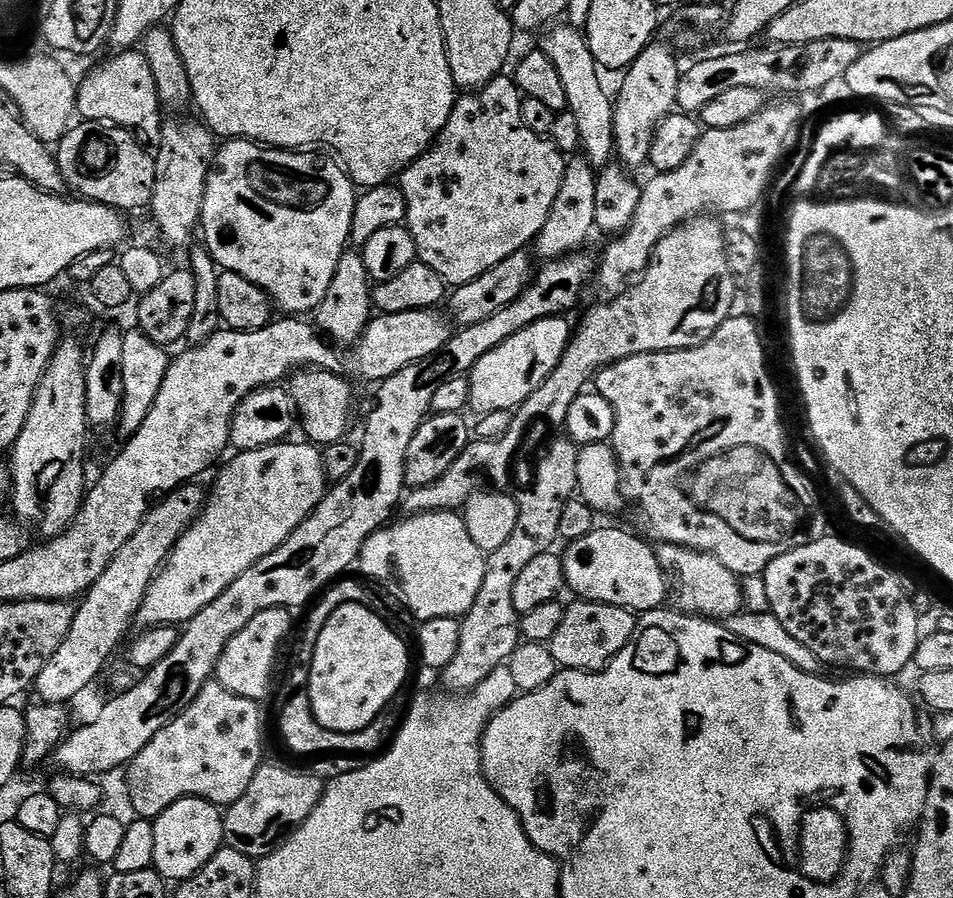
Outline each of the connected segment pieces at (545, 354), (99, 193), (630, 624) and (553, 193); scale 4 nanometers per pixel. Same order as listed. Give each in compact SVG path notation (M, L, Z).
M551 316L545 320L534 322L518 334L506 338L490 354L482 354L478 362L468 373L469 398L468 408L476 414L485 416L494 410L512 412L534 394L550 378L550 374L558 366L562 354L568 348L568 342L574 335L573 325L567 324L564 316Z
M80 122L69 127L54 152L65 185L73 188L77 197L94 204L117 210L147 209L154 194L156 161L153 153L149 149L147 152L135 138L129 129L103 122Z
M575 602L568 604L562 626L552 635L550 647L557 665L564 670L600 670L611 661L628 644L632 632L636 629L637 617L627 608L616 608L613 604L593 604L591 602Z
M504 74L495 76L483 88L477 88L461 95L452 108L446 126L440 131L440 135L436 137L431 147L425 150L416 161L408 165L398 177L398 187L406 198L404 219L408 233L414 238L419 263L430 266L430 270L438 273L443 278L445 285L448 286L459 286L474 282L474 278L486 274L486 270L498 266L498 262L510 258L510 254L527 249L535 241L536 235L542 230L542 226L546 226L546 218L550 218L550 206L554 206L554 198L558 198L558 186L562 186L566 163L565 153L561 152L551 139L534 134L534 130L530 130L527 128L526 122L522 122L522 106L520 105L522 93L516 87L515 79L508 77L507 80L506 77L507 75Z

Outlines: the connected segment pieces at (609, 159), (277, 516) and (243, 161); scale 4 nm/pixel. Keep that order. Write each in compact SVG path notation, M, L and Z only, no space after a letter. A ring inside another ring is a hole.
M556 26L547 33L542 44L542 50L550 62L558 69L562 77L562 87L566 90L567 111L574 114L578 121L578 134L580 135L580 148L583 159L587 160L593 168L599 170L607 164L613 163L616 151L616 139L614 138L614 107L610 99L610 92L600 88L601 69L598 67L594 54L590 54L585 33L581 29L571 26Z
M281 442L258 450L236 452L233 460L220 472L212 492L207 493L200 515L180 535L180 540L168 555L155 580L148 587L146 598L140 607L139 623L144 626L171 624L183 626L188 623L202 606L210 606L214 598L222 595L227 588L250 566L254 566L266 554L278 550L298 530L300 523L319 506L324 499L324 458L321 449L311 442L292 444Z
M229 139L227 142L221 143L216 153L216 159L212 161L208 170L206 194L202 198L199 231L202 236L204 232L203 247L208 249L208 255L216 263L217 269L242 274L242 278L246 278L246 282L254 282L254 286L261 288L279 311L280 308L284 311L281 313L312 314L322 302L322 298L326 298L326 290L330 290L330 282L334 282L334 270L338 270L338 262L352 239L352 219L358 188L335 159L327 160L324 156L308 156L305 158L304 164L299 164L296 160L292 161L292 156L291 151L270 149L250 140Z

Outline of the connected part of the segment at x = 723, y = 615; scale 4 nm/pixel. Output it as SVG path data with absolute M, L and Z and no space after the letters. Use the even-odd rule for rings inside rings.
M660 544L655 549L655 554L660 569L664 571L666 581L666 596L671 607L677 612L691 614L701 618L711 618L717 622L727 621L729 616L735 616L741 611L744 604L744 593L741 581L722 562L718 562L714 557L706 555L704 552L696 552L692 548L683 548L677 544Z

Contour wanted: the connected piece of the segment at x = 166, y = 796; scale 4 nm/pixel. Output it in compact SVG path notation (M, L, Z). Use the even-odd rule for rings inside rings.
M214 678L202 686L202 690L198 694L198 698L194 698L194 702L185 710L178 718L174 718L174 722L170 722L162 730L158 730L158 734L154 734L154 738L150 738L150 742L146 746L146 750L142 750L132 763L127 765L128 772L128 796L132 799L132 808L136 811L135 815L140 818L155 818L160 815L174 802L178 802L187 796L197 796L203 800L208 800L217 806L230 806L238 798L242 798L242 794L246 794L246 790L250 786L250 782L254 778L254 774L262 767L264 756L264 716L260 713L261 705L257 701L250 698L242 698L238 694L234 694L230 690L226 690L226 686L222 686Z

